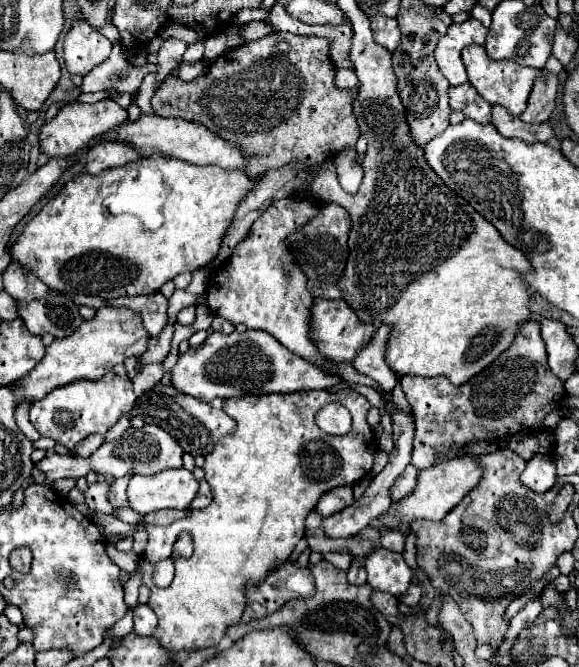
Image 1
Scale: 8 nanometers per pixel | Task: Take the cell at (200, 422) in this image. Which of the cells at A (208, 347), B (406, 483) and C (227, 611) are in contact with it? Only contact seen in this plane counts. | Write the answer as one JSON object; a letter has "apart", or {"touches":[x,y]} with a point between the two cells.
{"A":{"touches":[189,394]},"B":"apart","C":{"touches":[228,435]}}

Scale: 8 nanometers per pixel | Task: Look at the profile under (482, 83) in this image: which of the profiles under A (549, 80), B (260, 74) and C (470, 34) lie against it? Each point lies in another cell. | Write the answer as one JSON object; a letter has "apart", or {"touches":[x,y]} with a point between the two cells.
{"A":{"touches":[530,93]},"B":"apart","C":{"touches":[462,59]}}

